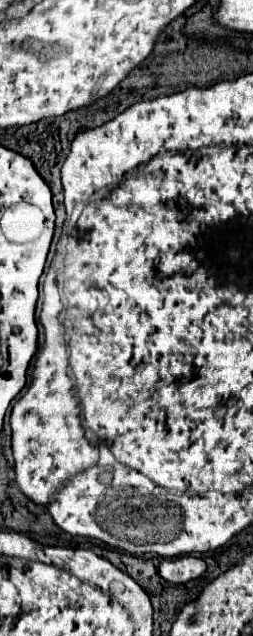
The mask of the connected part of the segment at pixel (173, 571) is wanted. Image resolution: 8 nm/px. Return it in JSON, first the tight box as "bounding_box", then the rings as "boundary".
{"bounding_box":[159,555,205,583],"boundary":[[[181,555],[175,559],[163,559],[159,575],[169,583],[187,583],[205,573],[205,561],[195,555]]]}

